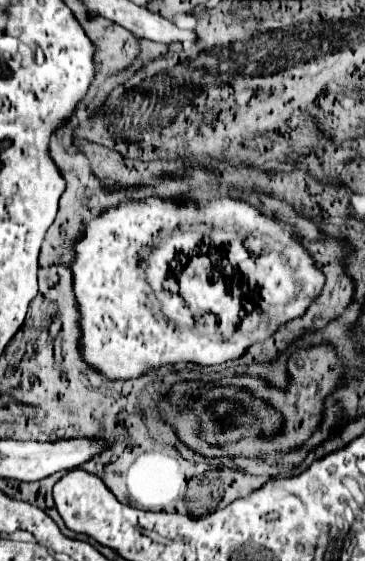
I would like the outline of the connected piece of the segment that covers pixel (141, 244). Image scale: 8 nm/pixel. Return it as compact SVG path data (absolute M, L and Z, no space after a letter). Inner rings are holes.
M147 198L145 202L131 200L125 204L119 204L117 208L109 208L101 216L89 220L85 236L73 246L73 250L75 250L75 262L73 262L75 298L79 302L79 314L81 314L79 326L83 332L83 338L81 338L83 360L87 364L91 364L93 368L101 370L109 378L135 378L135 376L145 374L147 370L157 370L159 366L173 364L173 362L197 362L201 366L211 366L211 364L221 364L227 360L237 360L247 350L249 344L253 344L259 338L261 340L269 338L277 330L279 324L305 314L313 296L317 296L323 288L323 276L319 270L315 270L313 258L301 246L295 232L289 226L281 226L275 218L271 218L269 224L263 226L263 216L259 214L259 210L255 210L253 206L245 206L245 204L235 204L235 208L233 208L231 202L219 202L219 212L211 210L211 216L209 216L209 206L203 206L203 204L179 206L175 200L159 200L159 198ZM201 222L207 222L209 226L213 226L213 230L223 234L221 238L225 238L225 242L213 242L213 244L215 244L215 250L219 252L219 258L225 256L225 258L229 258L229 262L227 260L213 262L211 254L207 254L209 250L213 250L213 244L199 244L199 230L189 230L189 226L201 226ZM229 232L231 232L231 236L237 236L237 242L227 242ZM151 238L159 238L159 242L155 246L151 246ZM145 284L151 290L147 296L145 296Z

